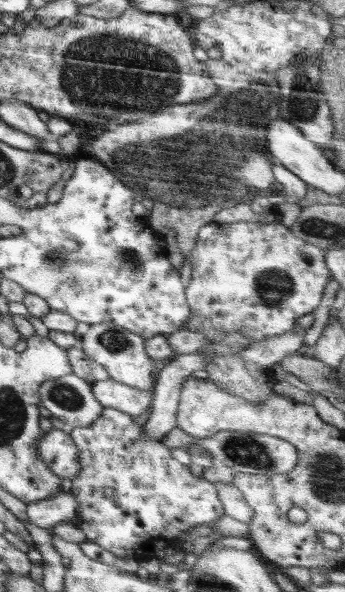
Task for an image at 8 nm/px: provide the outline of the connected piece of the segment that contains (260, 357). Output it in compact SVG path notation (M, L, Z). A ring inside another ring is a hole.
M294 327L292 332L282 336L272 336L266 340L254 342L250 347L240 351L238 358L259 364L261 367L270 368L284 357L298 352L303 346L304 328Z

